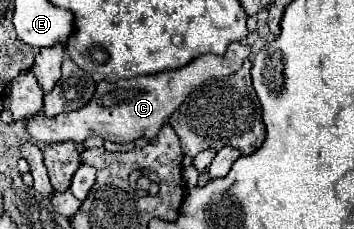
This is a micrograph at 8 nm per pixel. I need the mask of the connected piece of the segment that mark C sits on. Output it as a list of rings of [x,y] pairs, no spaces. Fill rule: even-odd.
[[[234,41],[228,45],[226,55],[222,57],[200,55],[182,69],[162,71],[156,75],[140,75],[134,79],[120,79],[116,83],[102,81],[96,85],[96,91],[86,107],[70,113],[60,113],[58,117],[52,119],[38,113],[24,121],[26,131],[38,143],[62,143],[62,141],[82,143],[88,137],[102,137],[112,143],[132,143],[136,139],[152,139],[156,137],[160,127],[168,121],[168,115],[182,105],[184,95],[188,95],[194,87],[198,87],[210,77],[232,75],[236,69],[240,69],[250,51],[252,51],[250,45]]]

